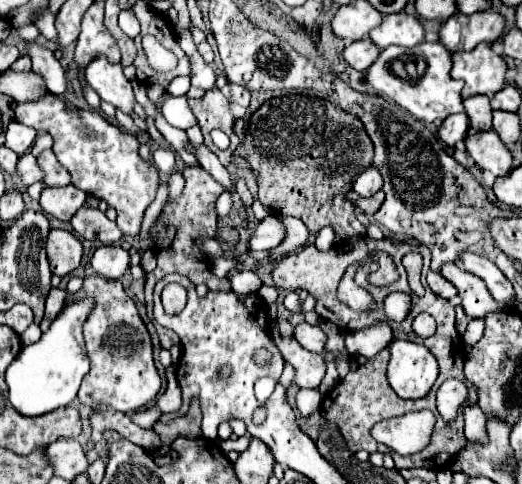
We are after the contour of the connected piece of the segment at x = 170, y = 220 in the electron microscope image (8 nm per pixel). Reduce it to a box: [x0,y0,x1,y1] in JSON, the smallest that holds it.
[144,167,230,340]

